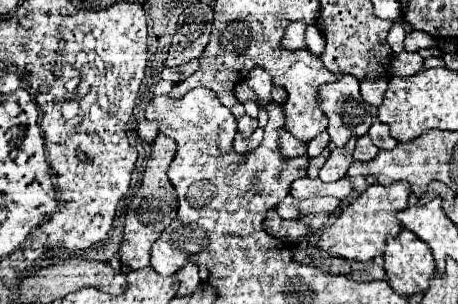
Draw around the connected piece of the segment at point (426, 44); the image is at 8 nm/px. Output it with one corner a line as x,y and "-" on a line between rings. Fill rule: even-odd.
412,31
410,35
406,35
404,39
404,49
406,51
418,51
418,49
432,49
436,47
436,39
422,33
422,31

